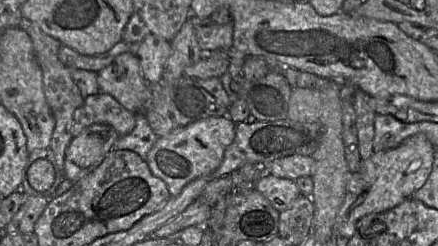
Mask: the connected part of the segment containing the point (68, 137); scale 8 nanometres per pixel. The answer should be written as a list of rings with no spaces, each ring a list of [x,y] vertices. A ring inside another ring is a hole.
[[[24,17],[19,23],[19,28],[24,30],[32,41],[37,60],[43,74],[45,97],[55,119],[55,128],[49,146],[49,149],[53,151],[56,159],[56,179],[51,188],[51,193],[53,193],[52,198],[54,198],[57,197],[55,196],[54,192],[58,185],[63,182],[64,179],[66,179],[64,173],[65,154],[73,139],[71,131],[74,112],[84,103],[85,98],[83,98],[79,87],[72,78],[70,67],[63,64],[59,59],[59,50],[63,44],[56,38],[44,33],[35,22],[32,22]]]

